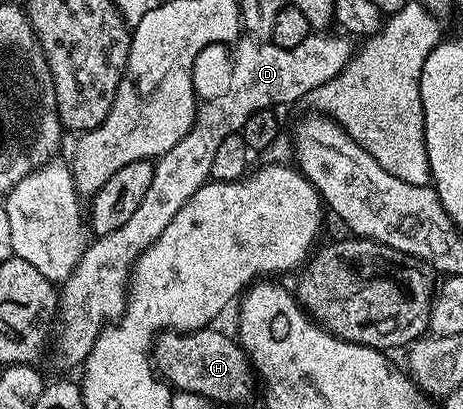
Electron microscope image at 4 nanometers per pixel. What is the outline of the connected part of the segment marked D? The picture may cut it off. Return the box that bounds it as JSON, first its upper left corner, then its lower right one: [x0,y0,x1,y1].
[54,35,354,369]

